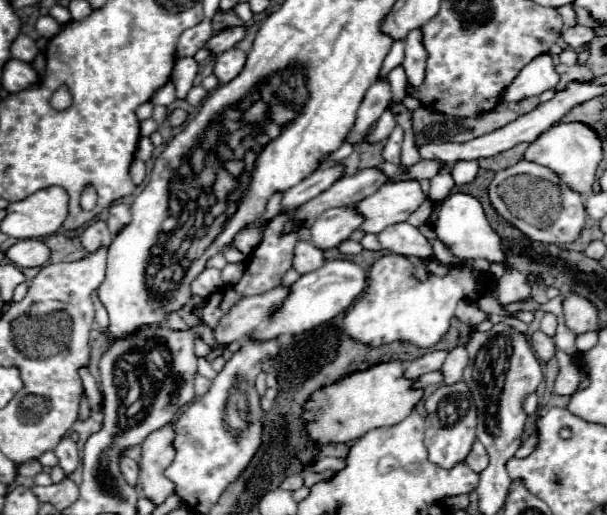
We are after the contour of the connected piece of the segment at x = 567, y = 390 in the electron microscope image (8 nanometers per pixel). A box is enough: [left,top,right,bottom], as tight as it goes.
[555,349,581,395]

